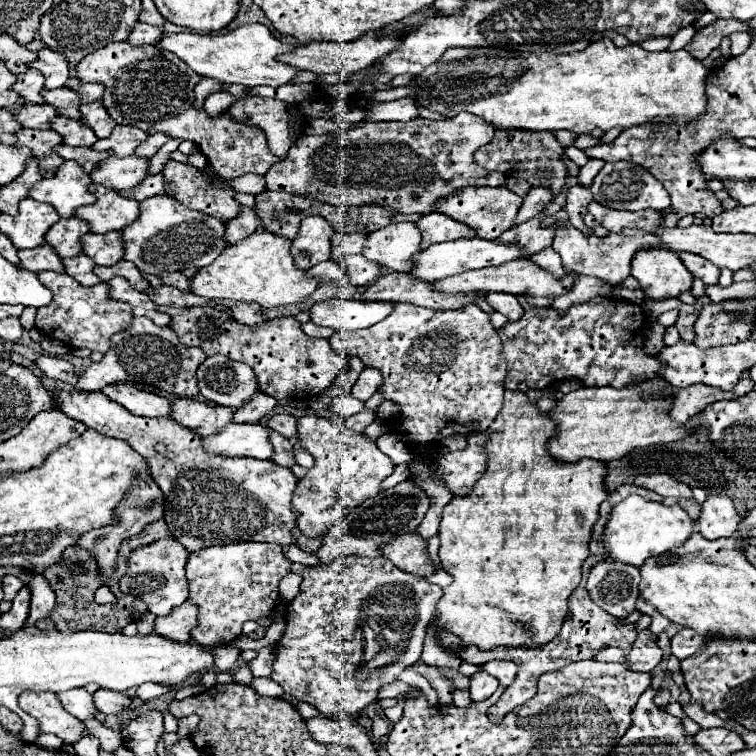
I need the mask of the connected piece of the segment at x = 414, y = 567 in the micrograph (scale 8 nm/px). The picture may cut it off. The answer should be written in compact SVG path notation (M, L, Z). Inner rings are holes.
M410 532L394 538L386 546L382 546L382 552L398 568L418 576L430 576L438 570L436 564L430 560L426 540L418 532Z

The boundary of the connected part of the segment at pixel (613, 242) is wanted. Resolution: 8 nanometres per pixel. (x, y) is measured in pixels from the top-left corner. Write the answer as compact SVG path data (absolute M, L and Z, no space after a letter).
M564 210L556 212L554 218L548 220L548 224L552 224L552 220L560 220L556 224L554 250L562 256L564 270L566 272L576 272L580 276L596 276L596 278L612 284L612 286L620 286L630 276L630 262L632 262L636 252L646 250L646 248L666 248L666 246L662 246L662 240L656 234L650 234L650 232L638 230L638 228L626 228L622 234L608 232L608 236L600 238L594 232L584 234L582 230L574 228L568 222Z

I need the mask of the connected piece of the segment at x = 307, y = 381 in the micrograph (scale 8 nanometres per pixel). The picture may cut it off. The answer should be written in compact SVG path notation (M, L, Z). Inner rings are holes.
M160 306L158 310L170 314L170 328L174 328L182 344L202 348L206 356L222 354L230 360L248 364L258 378L260 392L266 392L278 402L316 398L336 380L336 376L342 374L342 370L348 368L346 358L334 354L328 340L318 340L304 334L302 324L294 316L282 316L258 326L246 326L234 320L228 312L216 310L212 306Z

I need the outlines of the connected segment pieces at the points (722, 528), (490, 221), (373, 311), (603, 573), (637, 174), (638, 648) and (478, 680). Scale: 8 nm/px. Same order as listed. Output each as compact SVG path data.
M708 496L702 504L702 514L698 518L698 528L704 538L732 536L740 524L742 516L736 512L734 502L728 496Z
M482 186L482 188L466 188L466 190L458 190L458 192L450 194L450 198L444 198L436 210L452 216L458 222L464 222L464 224L476 228L476 234L480 238L498 238L502 232L506 232L508 228L514 226L514 218L518 214L520 206L522 206L522 198L516 196L514 192L510 192L508 188Z
M330 298L316 302L310 310L312 322L332 330L360 330L374 326L394 310L394 302L366 302Z
M602 560L590 568L586 588L592 602L600 608L618 618L626 618L632 610L636 610L638 584L640 570L636 566Z
M614 162L614 164L606 164L598 176L594 178L590 192L594 196L594 200L606 208L612 210L664 210L670 206L670 196L666 192L666 188L642 166L632 164L632 162Z
M646 628L638 632L638 638L626 656L626 666L634 672L650 672L660 664L662 654L658 638L650 632L650 628Z
M484 670L474 674L470 678L470 694L472 694L472 700L474 702L482 702L486 698L490 698L498 688L498 680L490 674L486 674Z

